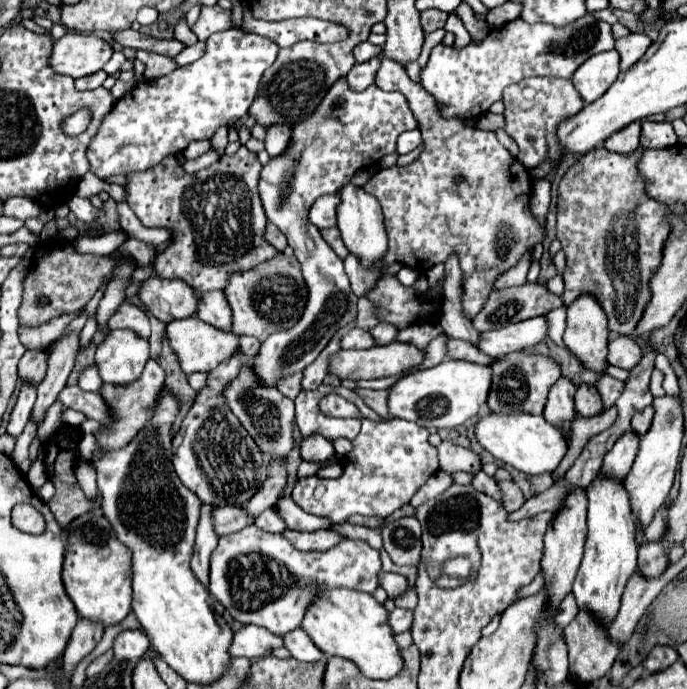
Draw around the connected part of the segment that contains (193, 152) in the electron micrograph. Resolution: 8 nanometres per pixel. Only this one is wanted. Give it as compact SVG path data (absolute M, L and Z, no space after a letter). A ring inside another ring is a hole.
M199 139L199 141L191 141L189 143L189 147L183 151L183 155L185 155L185 159L195 159L195 157L199 157L199 155L203 155L207 149L211 147L211 143L209 143L209 139Z

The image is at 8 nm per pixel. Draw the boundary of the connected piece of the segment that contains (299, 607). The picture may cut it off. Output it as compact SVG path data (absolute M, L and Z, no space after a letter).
M247 525L237 533L219 537L219 545L211 555L209 591L219 603L223 603L235 621L243 625L253 623L271 633L283 635L299 627L307 601L311 601L319 589L349 587L373 593L379 587L379 571L379 551L369 547L365 541L343 539L329 551L305 553L297 551L281 535L265 533L255 525Z

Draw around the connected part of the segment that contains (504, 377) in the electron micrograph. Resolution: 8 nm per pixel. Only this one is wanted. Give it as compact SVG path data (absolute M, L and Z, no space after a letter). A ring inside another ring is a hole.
M525 349L507 353L493 361L491 365L493 381L487 397L487 405L495 413L535 413L541 415L545 409L549 387L561 377L561 367L557 361L545 355L533 355Z

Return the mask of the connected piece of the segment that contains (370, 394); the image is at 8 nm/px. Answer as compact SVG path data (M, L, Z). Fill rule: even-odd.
M355 387L355 393L357 393L375 413L379 413L381 417L391 419L391 415L387 413L387 393L385 393L385 391L373 391L373 389Z

